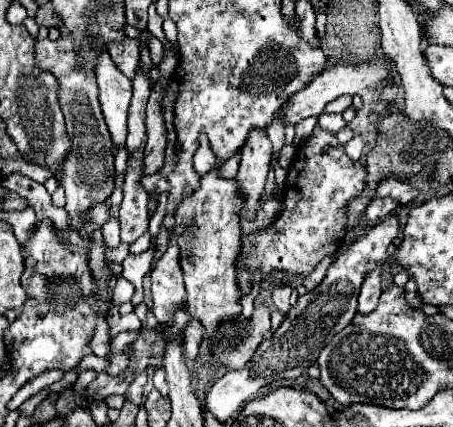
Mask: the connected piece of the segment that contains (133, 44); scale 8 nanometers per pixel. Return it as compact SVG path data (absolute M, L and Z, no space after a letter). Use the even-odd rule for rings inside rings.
M128 37L122 43L110 43L108 45L108 53L112 55L112 61L116 63L116 67L128 79L134 79L134 75L138 71L138 63L140 63L140 47L138 47L138 41Z

